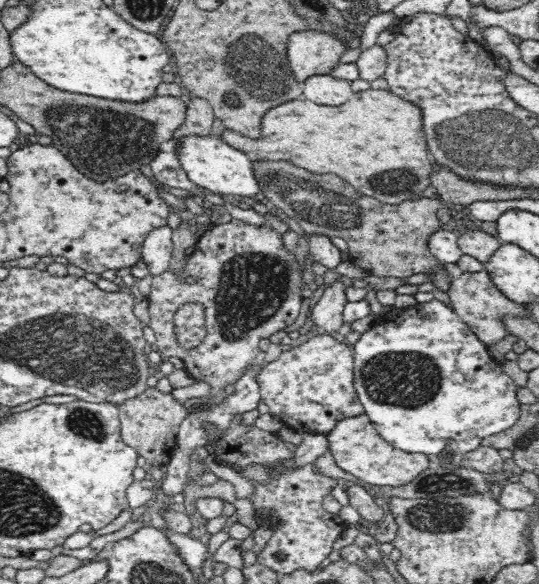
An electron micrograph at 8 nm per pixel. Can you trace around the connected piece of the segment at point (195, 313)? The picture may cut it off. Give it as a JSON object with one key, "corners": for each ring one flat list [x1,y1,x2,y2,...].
{"corners":[[186,302,174,312,173,332,186,350,198,348,207,333,204,307,197,302]]}

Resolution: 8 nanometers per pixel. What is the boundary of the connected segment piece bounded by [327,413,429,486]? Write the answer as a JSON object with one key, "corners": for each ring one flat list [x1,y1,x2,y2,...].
{"corners":[[366,413,338,422,327,437,329,452,335,458,336,464,342,470,354,474,359,480,373,485,404,486,429,468,427,455,400,451,399,448,387,443,371,424]]}

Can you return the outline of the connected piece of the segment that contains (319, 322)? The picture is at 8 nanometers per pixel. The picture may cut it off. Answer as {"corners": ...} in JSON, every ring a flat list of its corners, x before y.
{"corners":[[334,282,330,287,325,288,324,295,311,309,309,316,312,326,319,328,321,333,336,333,343,324,343,308,346,301,344,284]]}

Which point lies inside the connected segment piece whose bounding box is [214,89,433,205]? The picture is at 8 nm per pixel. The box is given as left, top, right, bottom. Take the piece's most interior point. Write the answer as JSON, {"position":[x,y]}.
{"position":[374,140]}

